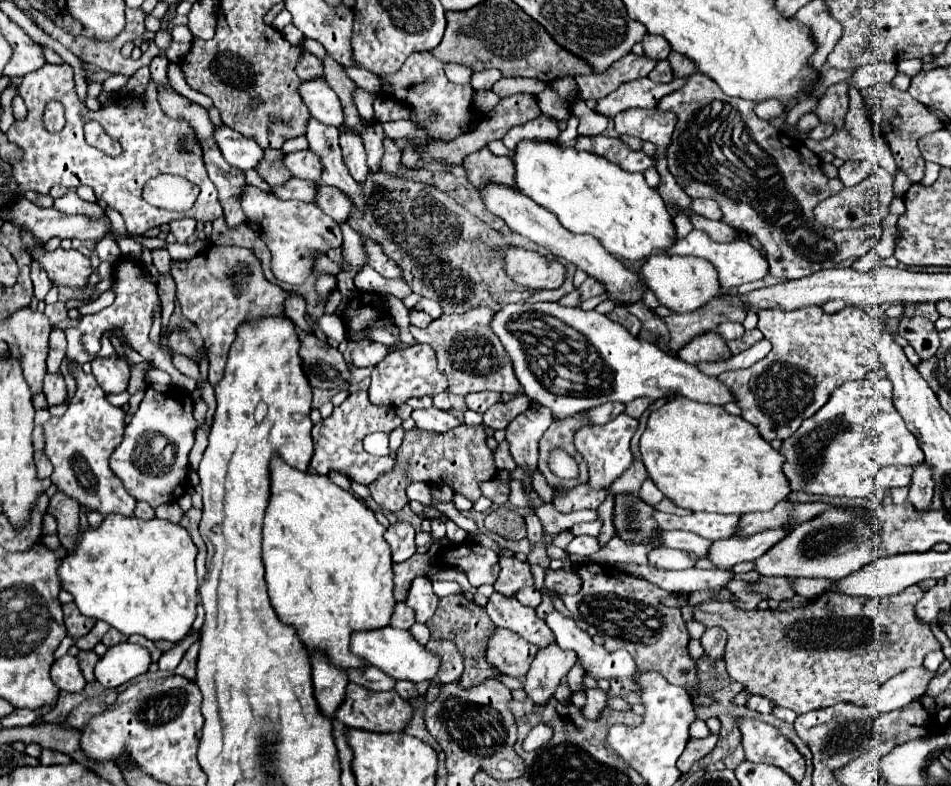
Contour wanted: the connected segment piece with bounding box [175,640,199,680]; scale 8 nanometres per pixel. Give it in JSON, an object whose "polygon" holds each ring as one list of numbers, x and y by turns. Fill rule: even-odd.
{"polygon":[[197,640,197,642,193,642,193,644,189,646,189,650,187,650,187,652,185,652,185,656,181,658,179,666,175,668,175,674,179,674,179,676,185,676,185,678,193,680,193,678,195,678,195,662,197,662,197,652,199,652,199,640]]}

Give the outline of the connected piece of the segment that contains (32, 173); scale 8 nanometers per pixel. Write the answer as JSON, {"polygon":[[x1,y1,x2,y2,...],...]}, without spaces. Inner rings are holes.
{"polygon":[[45,64,43,68,23,76,13,78,9,86,19,86,19,96,23,96,27,104,27,118,15,120,13,126,7,130,7,138,15,142,19,148,23,148,23,158,19,162,11,162,13,176,21,190,33,190,37,194,49,194,51,186,61,184,69,190,77,190,81,184,93,188,97,200,105,202,107,208,117,210,125,226,131,234,145,234,149,228,169,224,177,218,195,218,199,222,213,222,215,218,223,216,223,208,217,200,217,190,213,182,207,176,207,170,203,166,201,158,201,146,197,138,193,138,193,130,185,126,185,122,177,122,173,118,167,118,157,102,157,90,153,82,149,82,143,96,135,98,119,98,115,104,101,108,97,112,91,112,75,92,73,82,73,68,69,64,53,66],[57,100,65,108,65,128,61,132,49,132,43,124,43,112,47,102],[155,108,159,108,159,116,155,116],[95,120,103,126,105,134,115,138,123,146,123,154,117,158,111,158,103,154,101,150,89,146,83,138,83,126],[157,174,177,174,187,178,189,182,197,184,201,188,201,194,195,202,195,206,187,214,173,214,155,206,149,206,141,192,147,180,151,180]]}

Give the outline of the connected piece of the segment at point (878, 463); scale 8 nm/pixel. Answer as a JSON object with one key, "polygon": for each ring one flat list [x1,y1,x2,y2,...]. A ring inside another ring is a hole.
{"polygon":[[863,378,839,386,819,412,807,418,793,436,783,440,779,452,785,456,783,474,789,480,791,492,847,496,857,499,858,506,868,511,893,503,891,489,875,484,879,468,917,466,925,458,917,438,909,432,893,404,893,386,887,378],[831,428,839,430,831,432]]}

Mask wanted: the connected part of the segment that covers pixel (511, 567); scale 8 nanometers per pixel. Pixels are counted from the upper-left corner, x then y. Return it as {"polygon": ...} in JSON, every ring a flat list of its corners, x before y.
{"polygon":[[515,556,499,558,499,562,501,562,501,574,493,584,495,592,503,596,513,596,517,590,533,586,533,574,529,562,519,562]]}

